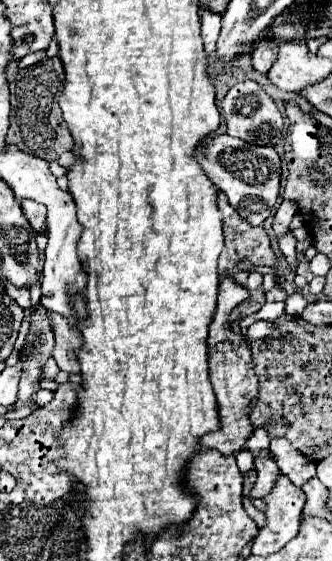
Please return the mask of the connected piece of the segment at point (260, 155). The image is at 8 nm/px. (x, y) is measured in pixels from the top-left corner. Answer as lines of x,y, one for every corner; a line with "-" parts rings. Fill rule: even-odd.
209,136
195,150
197,162
201,164
205,176
227,194
229,204
253,226
263,224
265,218
271,216
273,206
279,194
279,178
281,178
281,158
271,146
249,146
241,142
241,138
233,136

